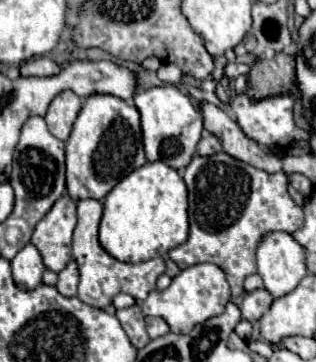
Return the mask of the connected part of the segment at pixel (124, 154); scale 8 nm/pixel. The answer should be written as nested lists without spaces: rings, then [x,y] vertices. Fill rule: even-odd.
[[[90,95],[78,113],[78,119],[72,127],[70,139],[66,141],[66,189],[68,195],[74,201],[80,199],[98,199],[102,201],[110,189],[130,175],[134,169],[142,167],[146,163],[144,147],[142,147],[142,131],[140,131],[140,113],[134,105],[128,105],[126,101],[112,97],[112,95]]]

